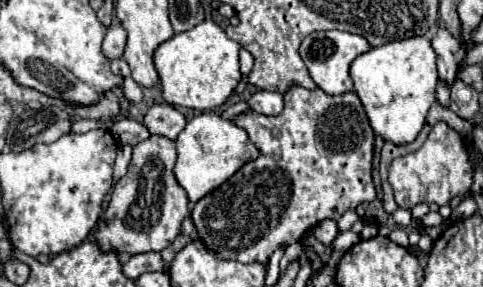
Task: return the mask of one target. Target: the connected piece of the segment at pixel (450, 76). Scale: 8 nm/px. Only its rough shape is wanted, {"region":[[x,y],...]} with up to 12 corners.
{"region":[[440,28],[432,38],[440,80],[452,86],[466,58],[458,38]]}

